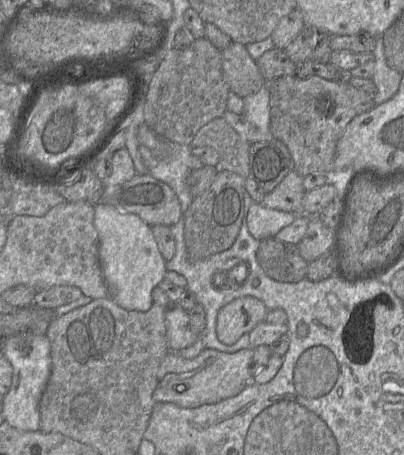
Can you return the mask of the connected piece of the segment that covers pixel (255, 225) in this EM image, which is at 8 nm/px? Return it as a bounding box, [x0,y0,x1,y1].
[247,202,296,241]

